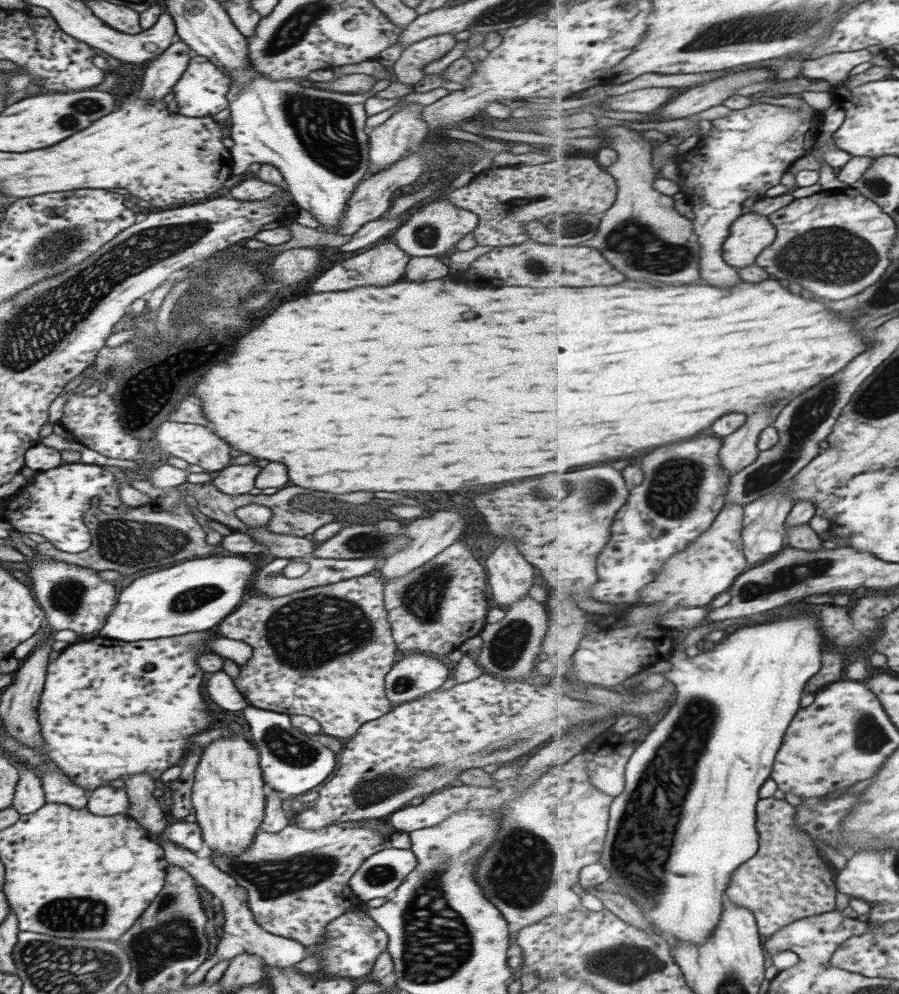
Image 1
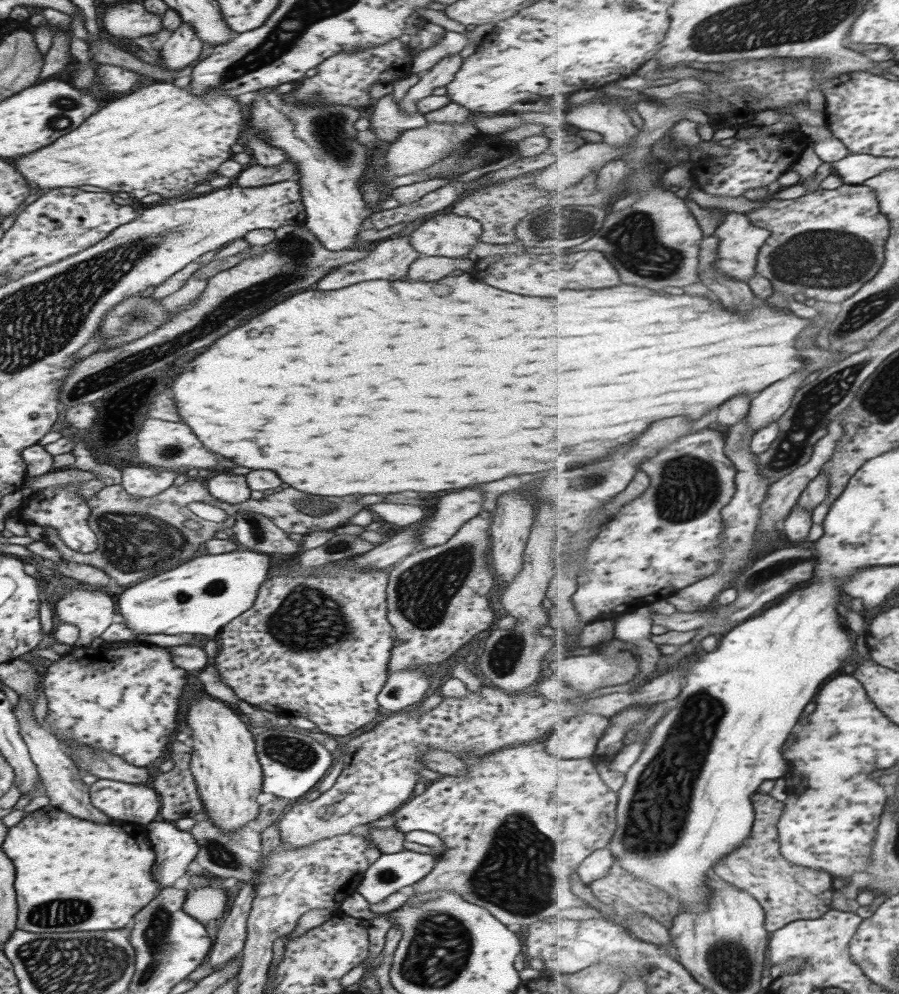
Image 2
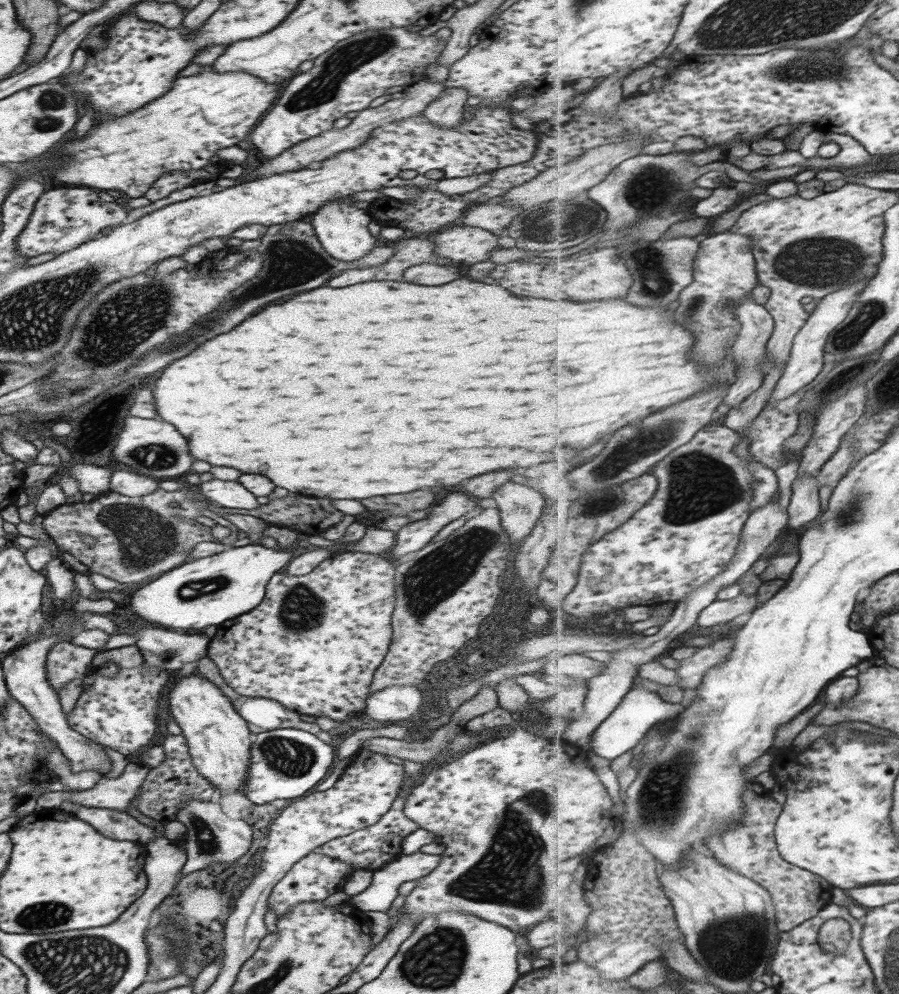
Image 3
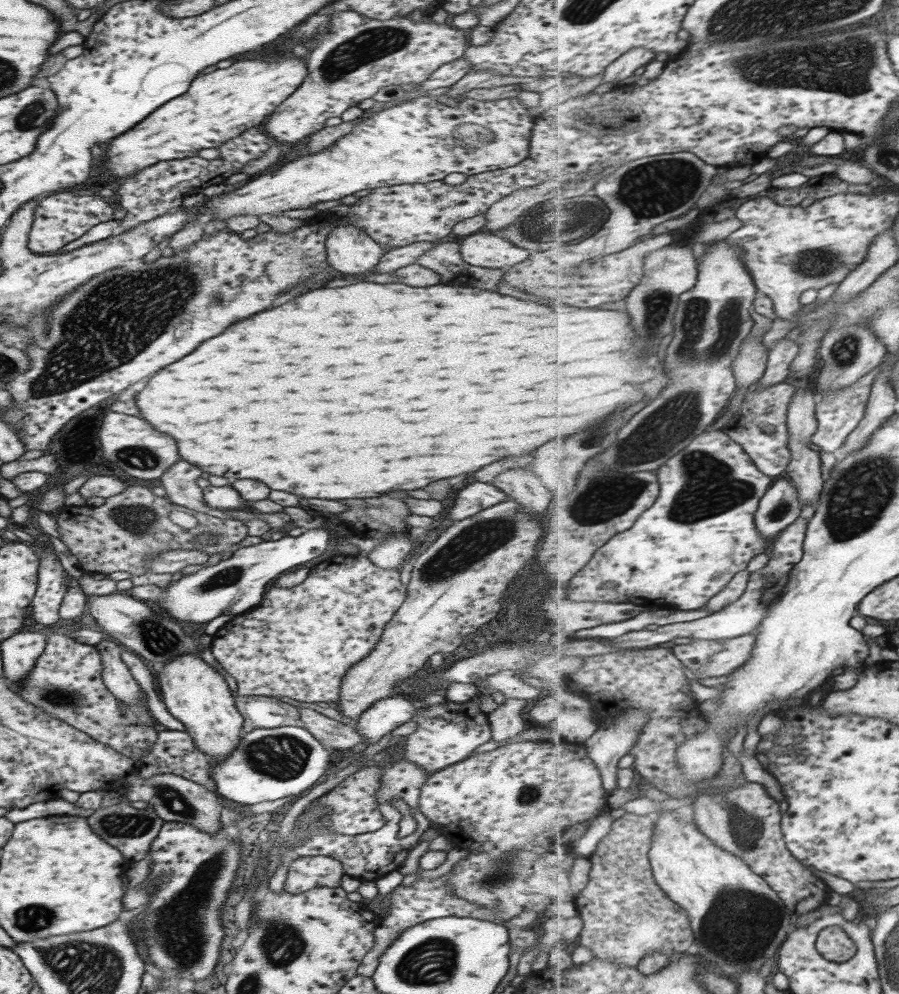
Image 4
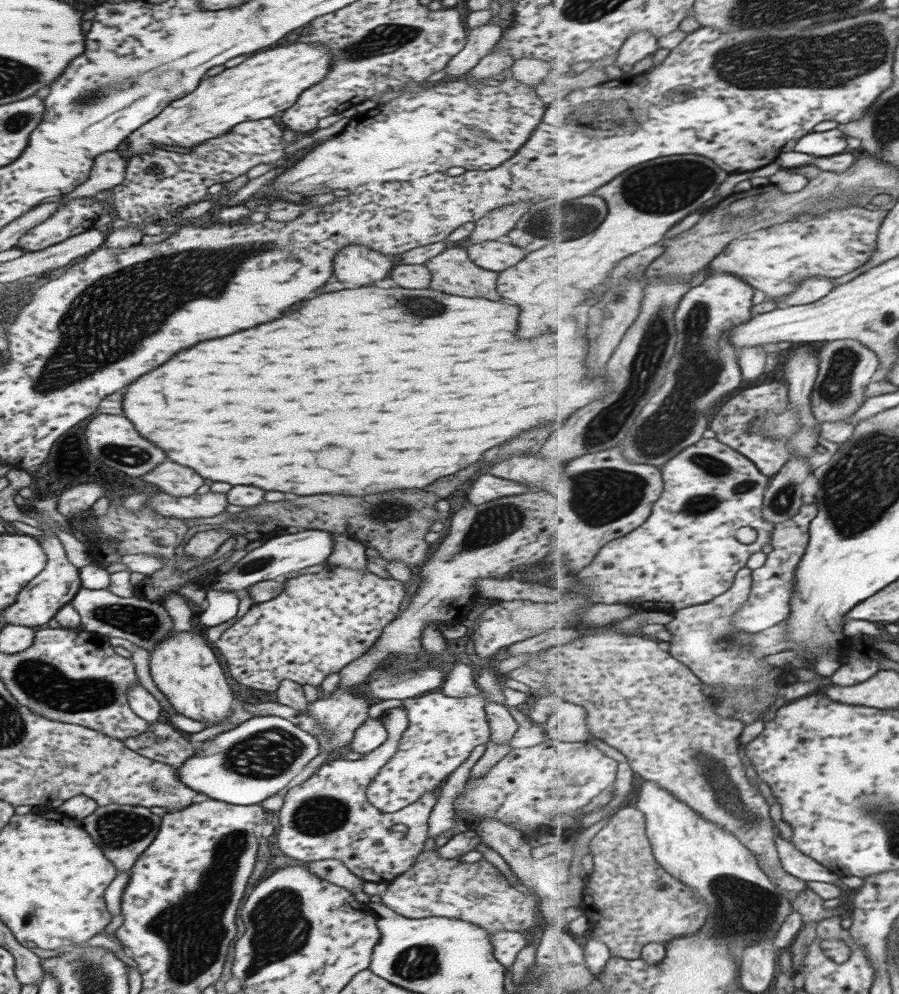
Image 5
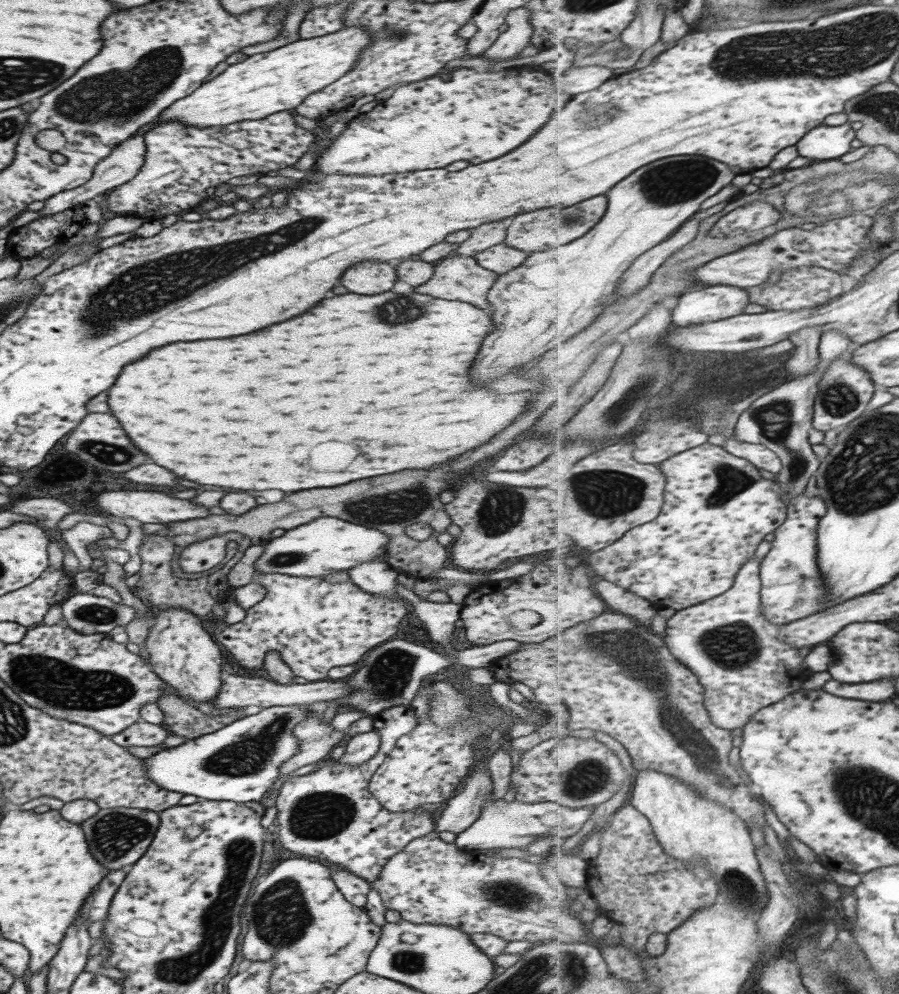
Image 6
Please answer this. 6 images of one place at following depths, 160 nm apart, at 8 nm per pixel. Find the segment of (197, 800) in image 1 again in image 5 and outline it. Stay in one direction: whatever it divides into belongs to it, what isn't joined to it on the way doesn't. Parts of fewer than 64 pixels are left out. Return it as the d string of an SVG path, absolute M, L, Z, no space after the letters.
M171 631L165 640L161 640L149 652L148 669L155 686L165 695L175 713L204 722L208 727L222 723L232 713L235 692L229 689L221 666L211 648L205 644L206 641L197 633Z

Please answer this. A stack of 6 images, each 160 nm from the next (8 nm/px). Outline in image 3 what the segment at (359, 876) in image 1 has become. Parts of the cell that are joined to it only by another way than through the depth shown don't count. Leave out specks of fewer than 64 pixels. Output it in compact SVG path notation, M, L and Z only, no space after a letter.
M419 851L401 854L395 860L390 860L381 868L372 871L369 886L361 893L350 896L348 903L363 912L386 912L400 884L424 877L439 863L440 855L423 854Z

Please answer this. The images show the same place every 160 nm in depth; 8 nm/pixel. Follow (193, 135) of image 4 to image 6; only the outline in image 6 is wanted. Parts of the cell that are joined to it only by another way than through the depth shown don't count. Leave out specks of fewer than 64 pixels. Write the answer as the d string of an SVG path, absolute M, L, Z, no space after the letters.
M351 26L329 35L297 40L271 52L253 54L243 62L228 65L189 96L172 102L161 112L159 123L178 120L192 127L205 128L262 119L274 112L293 109L305 97L325 89L349 72L369 43L369 32Z

